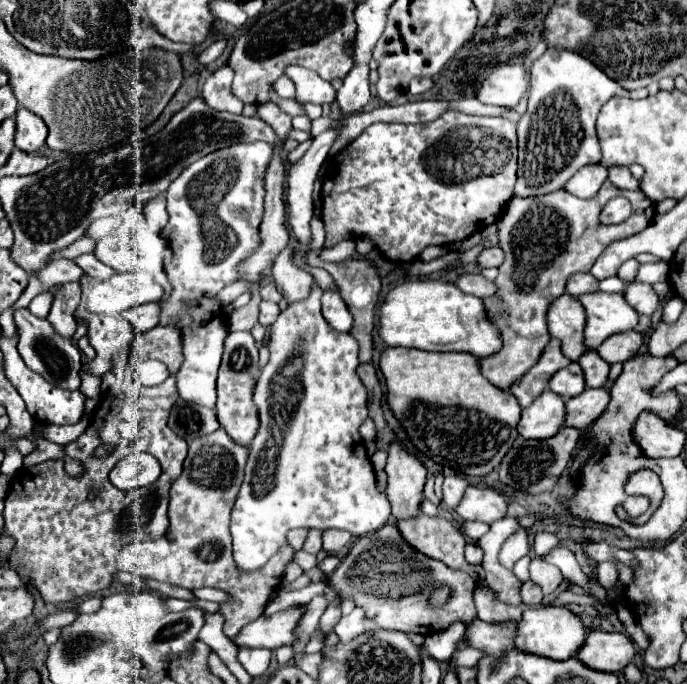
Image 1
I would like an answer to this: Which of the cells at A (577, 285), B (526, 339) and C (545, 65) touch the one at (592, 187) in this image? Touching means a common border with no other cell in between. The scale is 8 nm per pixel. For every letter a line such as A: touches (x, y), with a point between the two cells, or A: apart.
A: apart
B: touches (583, 198)
C: touches (577, 171)

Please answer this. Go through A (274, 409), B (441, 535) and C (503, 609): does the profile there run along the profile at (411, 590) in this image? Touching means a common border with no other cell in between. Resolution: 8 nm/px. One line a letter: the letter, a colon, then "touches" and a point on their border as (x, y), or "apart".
A: touches (373, 531)
B: touches (430, 557)
C: touches (474, 600)

